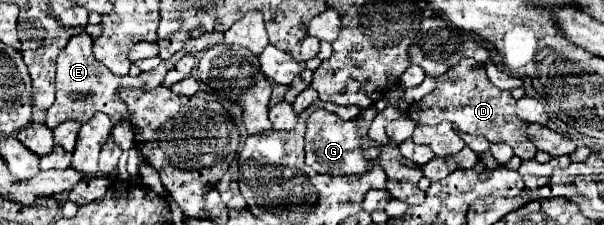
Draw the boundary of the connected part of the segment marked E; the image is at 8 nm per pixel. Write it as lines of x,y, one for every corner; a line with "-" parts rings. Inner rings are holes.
212,32
205,33
196,39
192,39
186,46
175,53
171,58
165,60
161,65
155,69
142,72
137,77
131,75
113,75
105,65
101,65
93,51
91,51
91,43
93,39
87,33
75,35
69,39
69,43
65,45
65,49
59,53
57,57
57,95
55,95
55,103
45,111
45,121
43,125
49,129
55,129
59,123
65,121
79,121
85,123
87,119
91,119
93,113
103,111
111,117
113,123
121,121
121,119
129,119
129,111
127,105
123,103
123,99
119,97
119,89
121,87
137,87
137,89
154,89
160,86
169,69
171,69
184,55
194,55
197,52
205,51
213,45
221,44
223,41
223,33
-
71,93
81,93
83,99
71,99

